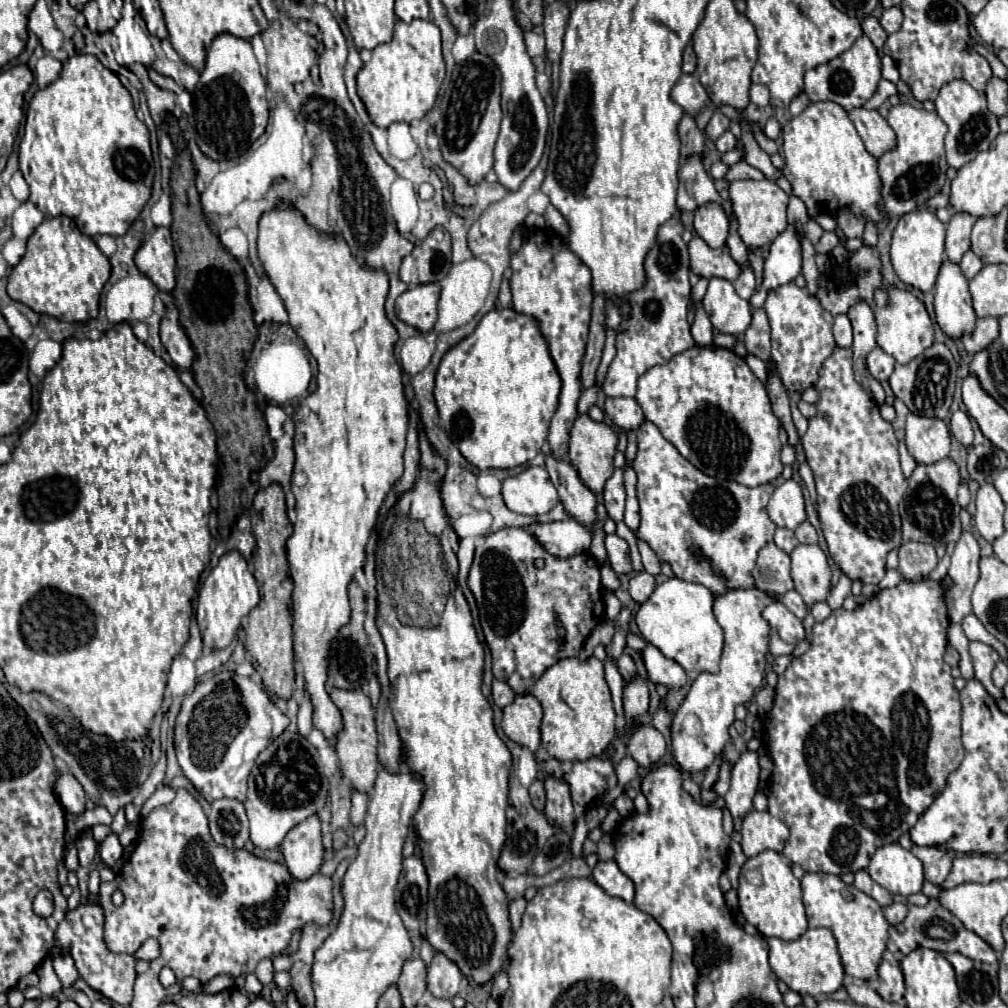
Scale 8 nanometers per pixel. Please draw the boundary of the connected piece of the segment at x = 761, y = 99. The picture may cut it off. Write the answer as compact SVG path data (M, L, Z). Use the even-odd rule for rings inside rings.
M753 83L750 88L750 102L759 107L765 106L770 102L770 92L767 87L762 84Z

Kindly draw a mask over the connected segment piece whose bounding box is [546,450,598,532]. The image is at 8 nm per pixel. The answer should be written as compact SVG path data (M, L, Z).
M550 450L546 452L546 470L550 474L552 484L558 490L560 502L566 510L566 514L586 526L590 532L594 532L594 526L598 522L596 514L596 496L578 480L578 474L574 472L574 466L564 460L550 460Z

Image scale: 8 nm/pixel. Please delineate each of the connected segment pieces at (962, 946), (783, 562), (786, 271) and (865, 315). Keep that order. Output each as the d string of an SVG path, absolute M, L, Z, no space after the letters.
M930 898L930 902L926 906L908 906L908 916L904 918L904 922L890 926L890 940L888 940L888 950L894 954L894 958L900 962L906 954L910 954L916 948L932 948L936 952L960 952L964 956L968 956L970 960L976 962L986 962L986 964L994 964L996 962L996 952L990 948L990 944L986 944L980 936L976 936L974 932L966 930L964 924L950 912L946 910L936 898Z
M768 544L758 552L756 568L754 568L754 580L756 588L766 592L778 592L784 594L794 588L792 576L790 576L790 556L776 548L776 544Z
M788 226L772 244L764 262L762 288L750 298L752 308L762 308L766 294L782 284L792 282L802 270L802 246L796 228Z
M858 302L854 306L850 306L850 310L846 312L846 316L852 322L852 330L854 330L854 374L856 380L860 382L860 386L864 390L868 390L870 394L883 394L883 396L872 396L880 406L885 402L885 393L880 388L880 382L876 380L868 380L870 374L866 370L866 356L870 354L870 350L876 346L876 324L874 324L874 314L870 310L870 306L866 302Z

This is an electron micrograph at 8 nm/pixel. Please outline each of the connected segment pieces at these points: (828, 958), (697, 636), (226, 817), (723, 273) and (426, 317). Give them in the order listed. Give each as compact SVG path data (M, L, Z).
M808 928L798 940L784 942L780 938L768 938L770 968L790 990L798 994L810 994L814 998L836 992L844 980L844 968L838 956L836 940L828 928Z
M678 578L656 586L652 596L640 606L636 624L644 640L656 646L666 658L676 660L686 672L716 672L722 654L722 628L712 612L714 596L708 588Z
M220 798L210 808L210 832L214 840L228 848L242 848L248 840L248 818L244 804L234 798Z
M694 236L688 244L688 252L690 252L692 272L702 278L720 276L720 278L734 282L738 274L742 272L740 264L730 256L728 246L710 248L700 236Z
M438 282L410 286L396 300L396 316L420 332L430 332L438 318L436 314L438 296L440 296Z

